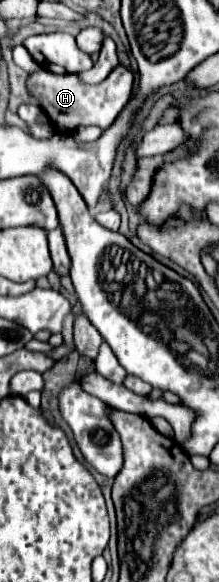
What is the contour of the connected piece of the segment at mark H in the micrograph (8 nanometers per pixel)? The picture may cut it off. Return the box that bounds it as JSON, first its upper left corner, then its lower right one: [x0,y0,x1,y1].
[27,65,133,133]

